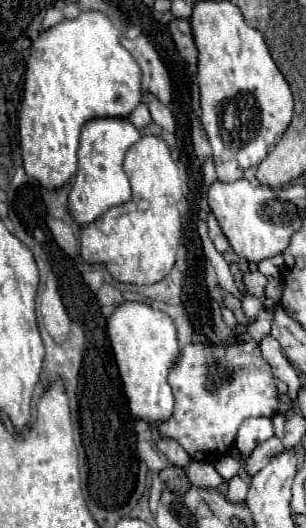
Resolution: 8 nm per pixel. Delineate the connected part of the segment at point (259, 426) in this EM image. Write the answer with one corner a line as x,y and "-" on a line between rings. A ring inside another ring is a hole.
250,417
246,421
242,421
238,437
236,437
236,447
240,449
242,457
246,459
256,445
260,445
262,441
270,439
274,435
272,431
272,419
268,417

